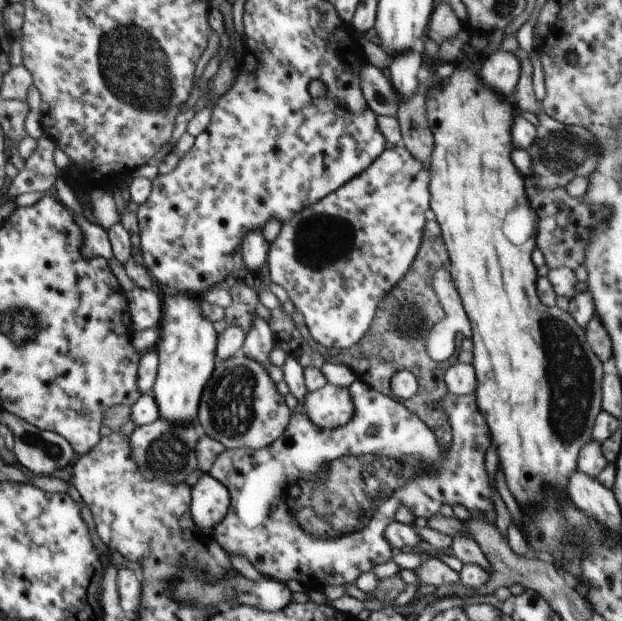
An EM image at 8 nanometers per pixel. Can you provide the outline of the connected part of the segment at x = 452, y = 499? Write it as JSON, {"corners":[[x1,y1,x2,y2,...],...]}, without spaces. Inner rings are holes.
{"corners":[[358,379,348,391,354,401,354,415,348,425,321,428,314,425,308,415,298,408,293,411,286,431,274,443,258,451,248,448,225,449,209,471,230,493,230,509,226,517,215,525,210,540,216,540,227,554,246,557,263,576,285,584,296,580,308,593,323,591,328,585,355,583,362,573,392,561,392,547,386,541,384,531,394,521,394,513,400,508,406,507,415,517,428,519,436,515,443,505,460,505,468,509,474,519,496,523,496,511,490,493,492,481,484,467,491,443,490,431,476,405,476,393,457,396,447,391,440,399,440,407,452,427,450,449,446,459,440,459,442,449,434,431,414,411,408,411,402,402,373,390,368,383]]}

